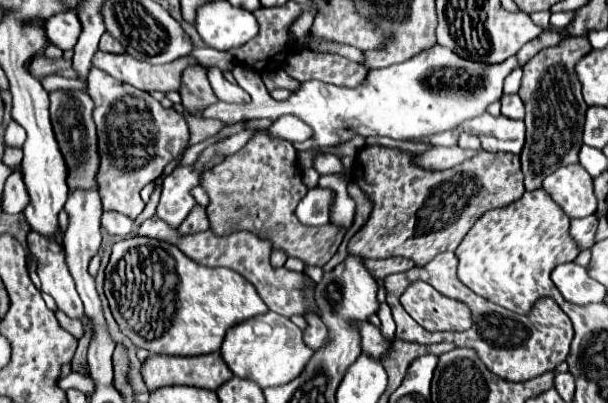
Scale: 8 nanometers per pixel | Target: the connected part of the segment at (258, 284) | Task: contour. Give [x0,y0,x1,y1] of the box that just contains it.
[138,217,317,318]

